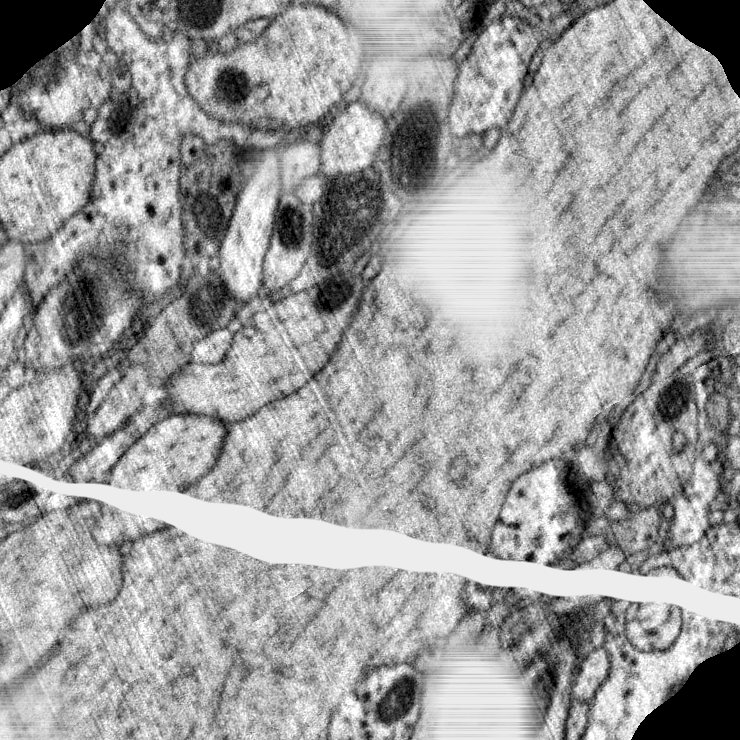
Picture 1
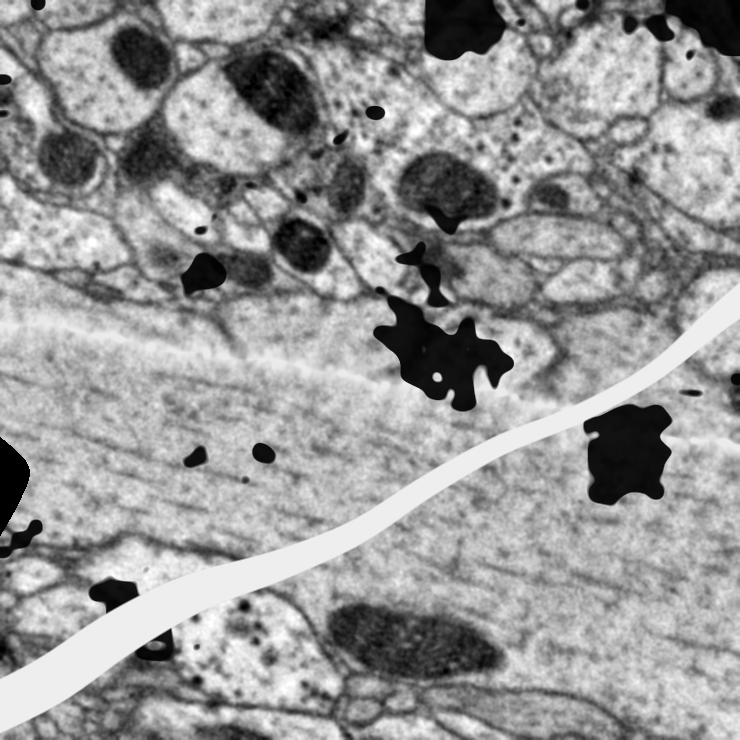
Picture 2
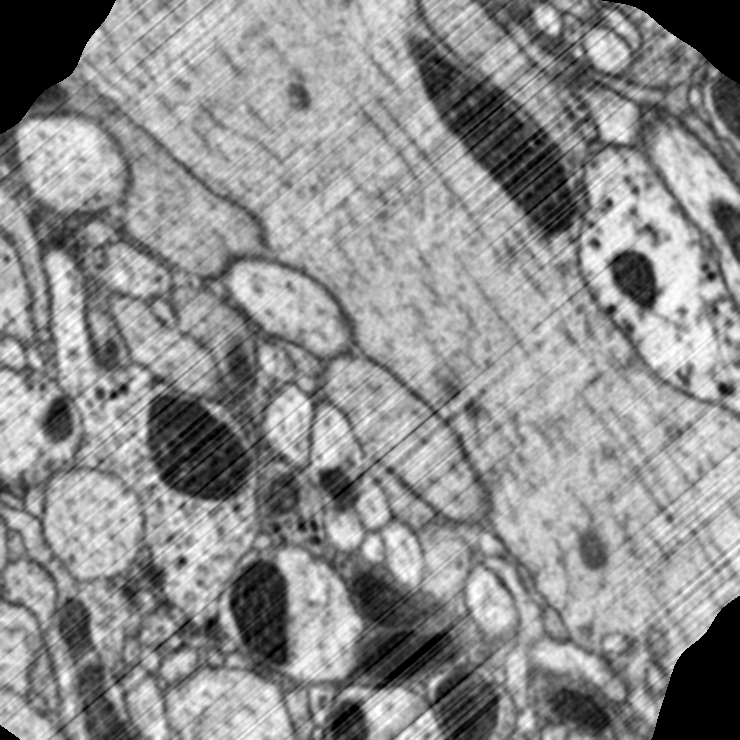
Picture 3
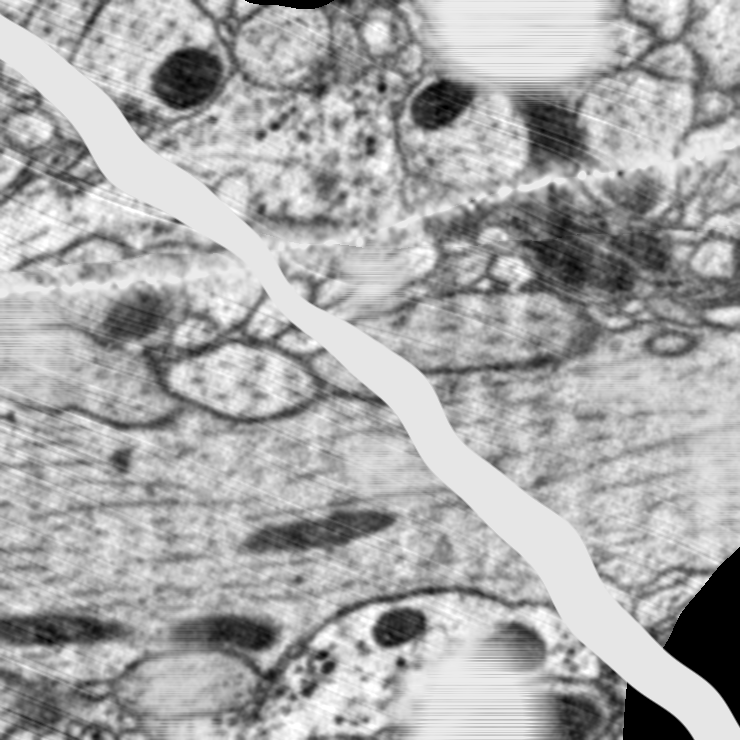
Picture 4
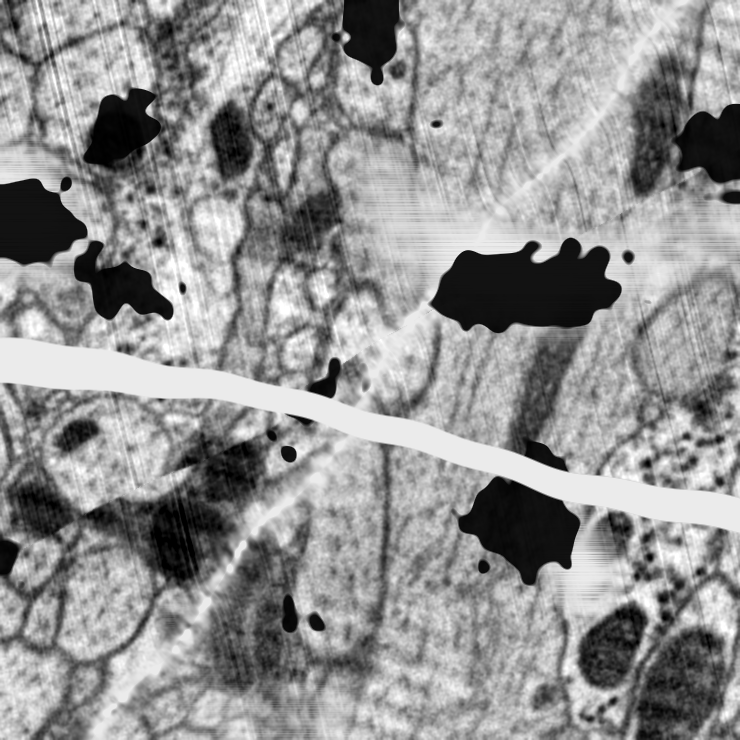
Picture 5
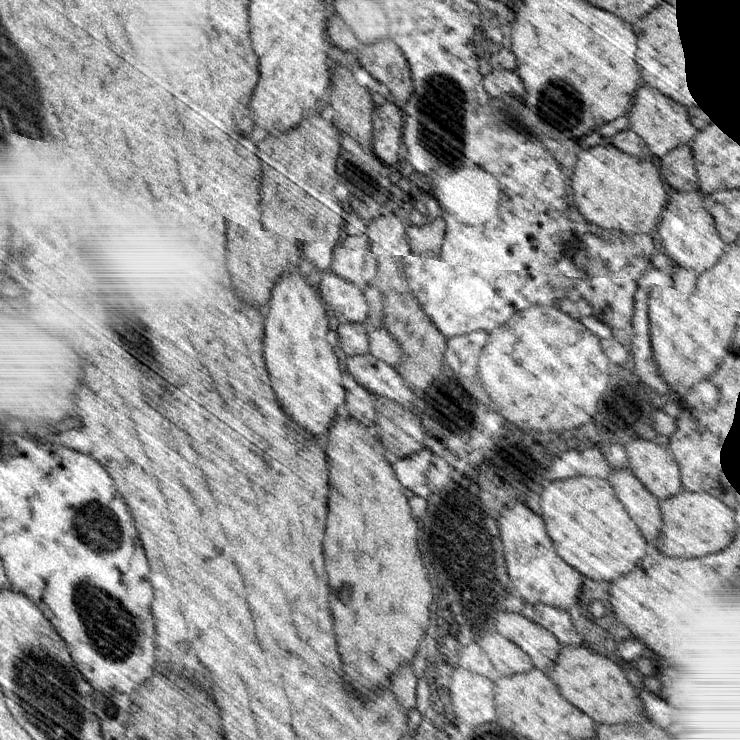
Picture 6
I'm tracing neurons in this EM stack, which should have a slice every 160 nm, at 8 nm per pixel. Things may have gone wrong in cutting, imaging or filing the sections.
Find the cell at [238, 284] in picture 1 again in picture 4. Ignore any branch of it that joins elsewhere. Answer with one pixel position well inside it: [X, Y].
[229, 303]

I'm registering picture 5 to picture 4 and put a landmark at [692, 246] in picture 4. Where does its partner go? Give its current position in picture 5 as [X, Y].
[221, 722]

